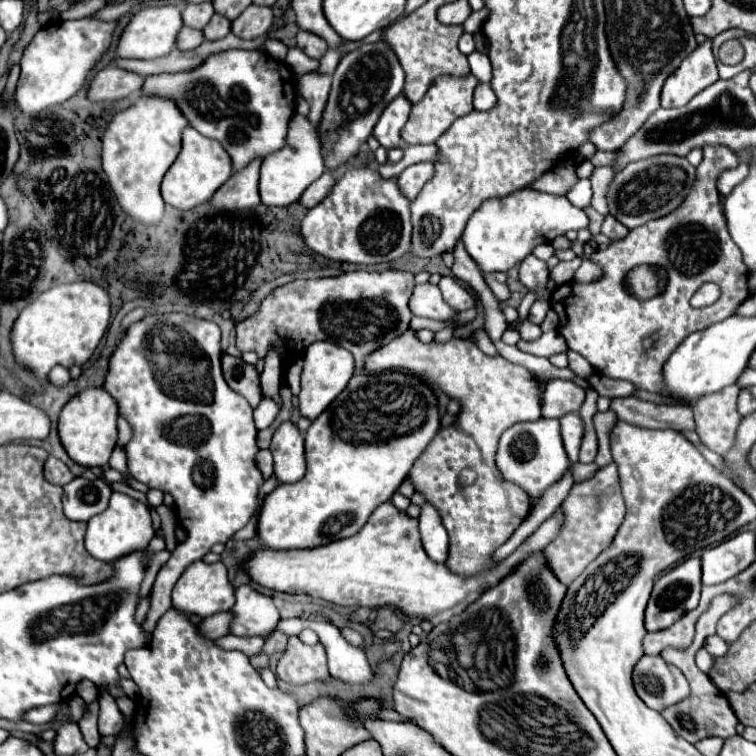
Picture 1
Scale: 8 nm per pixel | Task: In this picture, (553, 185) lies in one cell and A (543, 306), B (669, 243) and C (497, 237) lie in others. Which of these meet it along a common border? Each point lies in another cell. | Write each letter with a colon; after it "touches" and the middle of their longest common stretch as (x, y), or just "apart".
A: apart
B: apart
C: touches (547, 192)

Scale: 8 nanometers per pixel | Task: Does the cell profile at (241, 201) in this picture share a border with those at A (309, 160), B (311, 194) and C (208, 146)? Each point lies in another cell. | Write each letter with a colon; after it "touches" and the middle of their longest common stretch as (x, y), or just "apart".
A: touches (258, 182)
B: apart
C: touches (220, 186)

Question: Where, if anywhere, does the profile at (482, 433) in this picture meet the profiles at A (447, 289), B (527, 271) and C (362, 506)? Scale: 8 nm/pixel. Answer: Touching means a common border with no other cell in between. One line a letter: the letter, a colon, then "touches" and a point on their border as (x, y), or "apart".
A: apart
B: apart
C: touches (410, 374)

